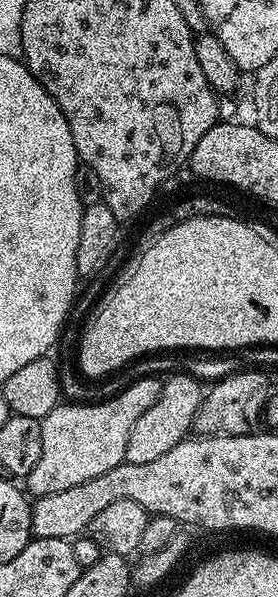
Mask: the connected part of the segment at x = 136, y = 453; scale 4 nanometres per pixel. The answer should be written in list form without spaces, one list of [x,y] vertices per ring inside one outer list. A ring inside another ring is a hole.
[[[182,372],[172,373],[168,378],[171,379],[163,382],[157,400],[153,400],[146,412],[141,412],[137,424],[133,424],[133,432],[129,432],[129,440],[125,443],[125,460],[129,464],[149,464],[158,460],[192,433],[197,408],[203,403],[204,387],[199,387],[202,386],[200,379]]]

